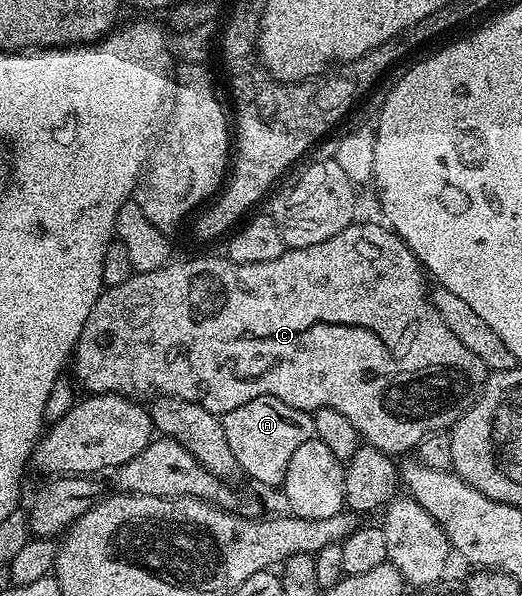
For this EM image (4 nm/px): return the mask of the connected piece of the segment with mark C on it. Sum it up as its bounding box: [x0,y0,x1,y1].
[72,223,488,457]

